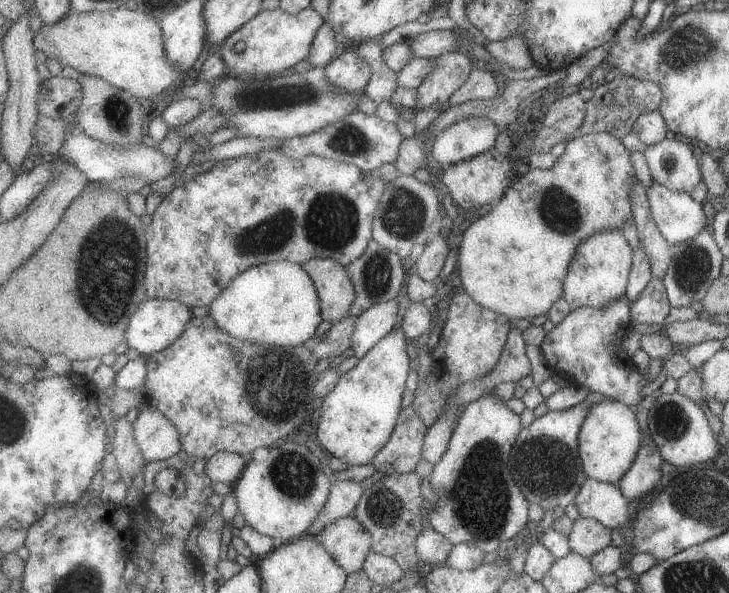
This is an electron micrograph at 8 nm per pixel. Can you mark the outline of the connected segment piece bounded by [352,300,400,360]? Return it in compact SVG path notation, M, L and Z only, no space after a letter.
M396 300L378 304L362 314L352 340L352 348L359 360L364 359L395 330L398 318L400 318L400 304Z

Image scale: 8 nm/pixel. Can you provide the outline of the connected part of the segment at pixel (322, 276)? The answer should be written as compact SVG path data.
M313 259L302 264L321 294L324 319L332 324L347 319L357 300L349 268L333 259Z

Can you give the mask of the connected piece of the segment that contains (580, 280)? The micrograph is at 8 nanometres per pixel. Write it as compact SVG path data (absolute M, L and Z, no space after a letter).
M621 228L603 229L584 240L574 254L565 283L564 299L574 311L581 307L604 307L620 299L629 287L633 249Z

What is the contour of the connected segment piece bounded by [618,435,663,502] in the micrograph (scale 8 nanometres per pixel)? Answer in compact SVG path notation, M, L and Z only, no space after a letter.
M649 435L643 436L632 467L618 485L624 497L631 502L654 490L662 478L662 464L658 446Z

